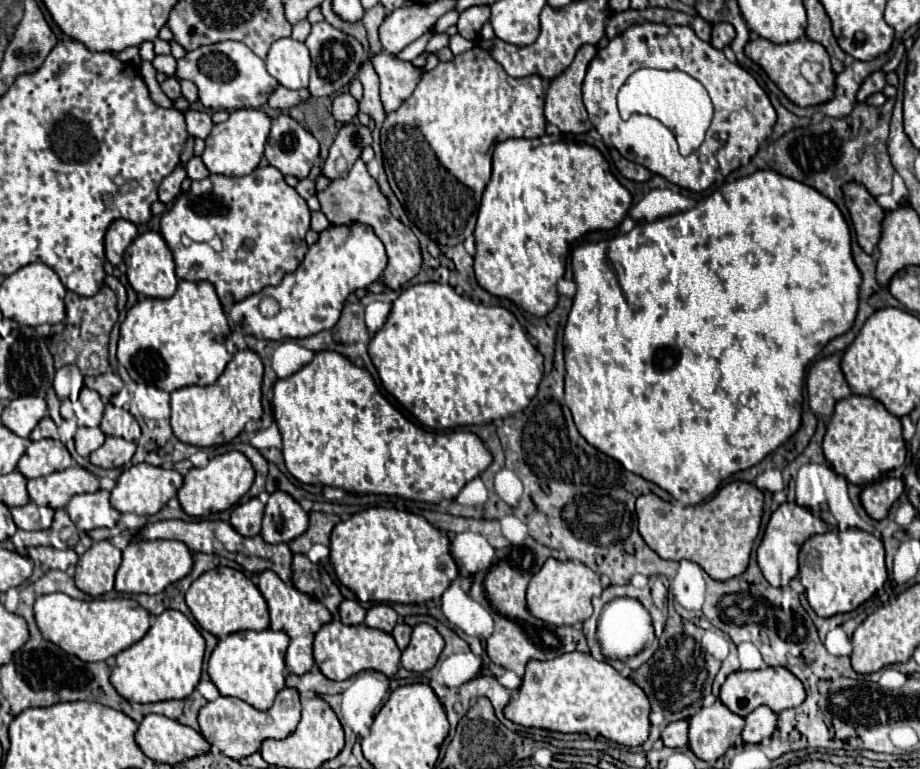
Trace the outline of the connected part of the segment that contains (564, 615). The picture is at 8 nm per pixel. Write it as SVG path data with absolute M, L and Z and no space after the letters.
M547 559L539 573L533 575L527 589L527 607L529 611L553 625L575 625L579 621L585 621L593 613L593 597L599 597L603 591L599 583L599 575L591 571L587 565L579 561L559 561L559 559Z

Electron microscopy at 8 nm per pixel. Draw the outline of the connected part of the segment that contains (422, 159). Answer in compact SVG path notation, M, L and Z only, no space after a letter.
M473 47L461 55L455 55L451 61L441 61L433 71L425 71L421 81L417 83L415 91L411 93L409 99L405 99L401 103L401 107L393 113L387 115L383 129L381 129L381 151L383 151L383 161L385 161L385 171L387 171L387 179L389 185L393 189L393 193L397 195L397 199L401 201L403 209L407 211L407 217L425 233L429 235L433 241L441 243L441 245L457 245L463 243L475 229L475 221L477 221L477 209L483 197L483 191L491 179L491 149L495 147L495 143L505 141L509 137L541 137L545 133L545 125L547 119L543 115L543 99L545 99L545 89L543 89L543 79L539 75L531 75L531 77L523 77L523 79L515 79L509 77L503 67L499 67L499 63L495 63L495 59L491 59L491 55L481 49L481 47Z

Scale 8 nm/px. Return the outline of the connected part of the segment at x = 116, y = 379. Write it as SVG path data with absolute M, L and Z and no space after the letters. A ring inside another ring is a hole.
M103 373L103 375L97 375L97 377L85 377L85 385L93 391L97 391L103 401L111 399L115 393L121 391L123 387L123 381L117 373Z

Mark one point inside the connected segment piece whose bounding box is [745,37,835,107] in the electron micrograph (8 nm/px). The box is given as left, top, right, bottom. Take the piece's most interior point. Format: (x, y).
(781, 62)

